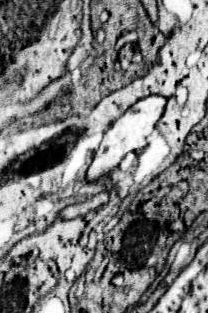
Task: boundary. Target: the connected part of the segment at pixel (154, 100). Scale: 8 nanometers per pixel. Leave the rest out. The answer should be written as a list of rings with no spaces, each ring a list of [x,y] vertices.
[[[149,95],[145,99],[139,99],[133,107],[129,107],[115,123],[111,123],[111,127],[105,131],[105,137],[93,157],[93,163],[89,165],[89,171],[87,171],[87,179],[89,181],[97,181],[99,177],[111,173],[119,163],[121,159],[129,153],[129,151],[137,151],[137,149],[143,149],[149,141],[149,135],[155,131],[159,119],[163,117],[163,111],[165,111],[165,105],[167,105],[167,99],[161,97],[161,95]]]

